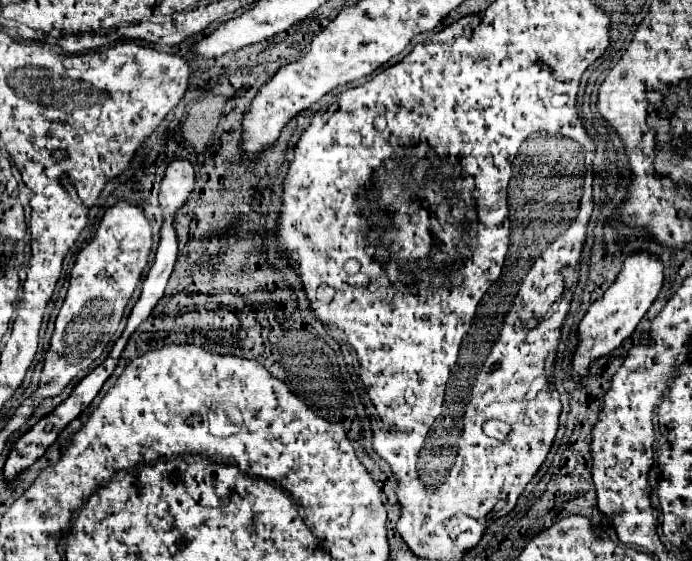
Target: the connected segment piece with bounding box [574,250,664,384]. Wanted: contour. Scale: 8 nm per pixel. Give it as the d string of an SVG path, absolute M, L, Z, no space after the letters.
M638 250L624 260L622 270L616 276L614 284L588 308L586 316L580 322L580 344L574 354L574 376L576 376L574 380L578 384L588 374L592 360L612 352L634 332L642 316L648 312L648 308L656 300L662 284L664 284L664 266L660 258L644 250Z

